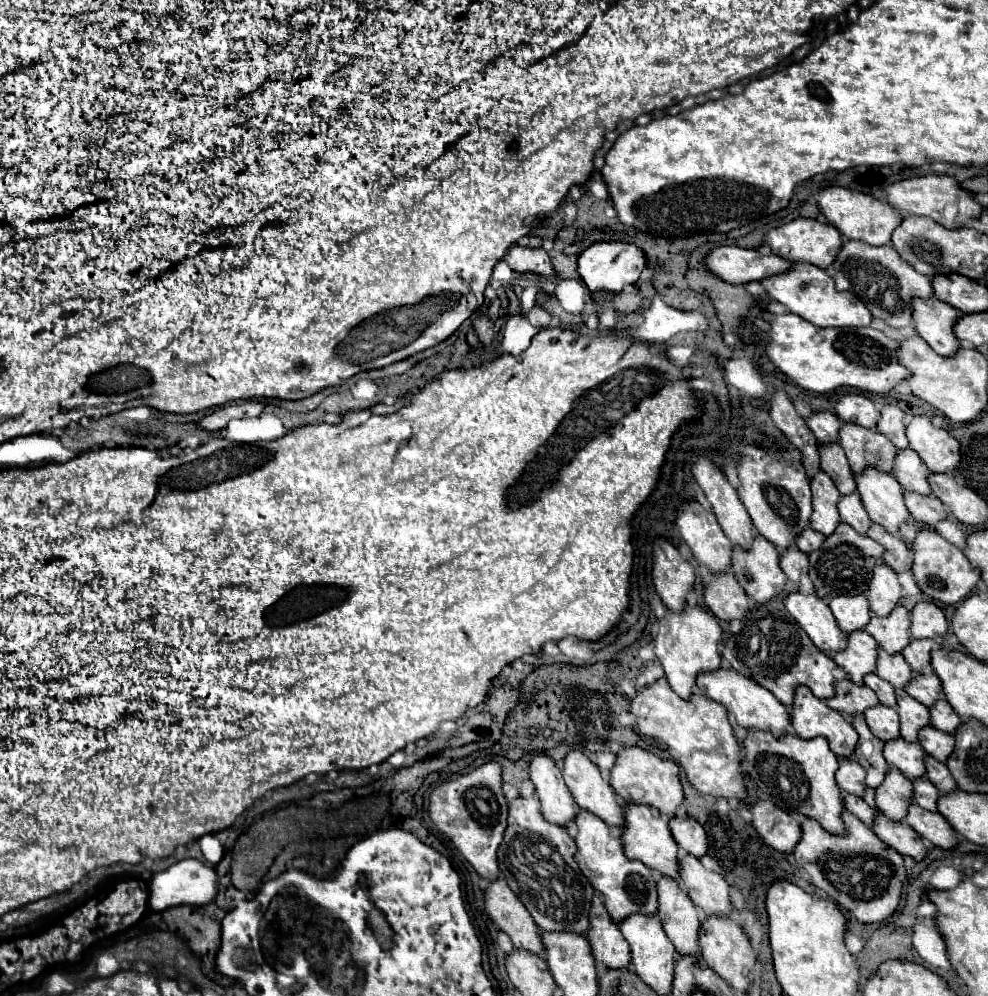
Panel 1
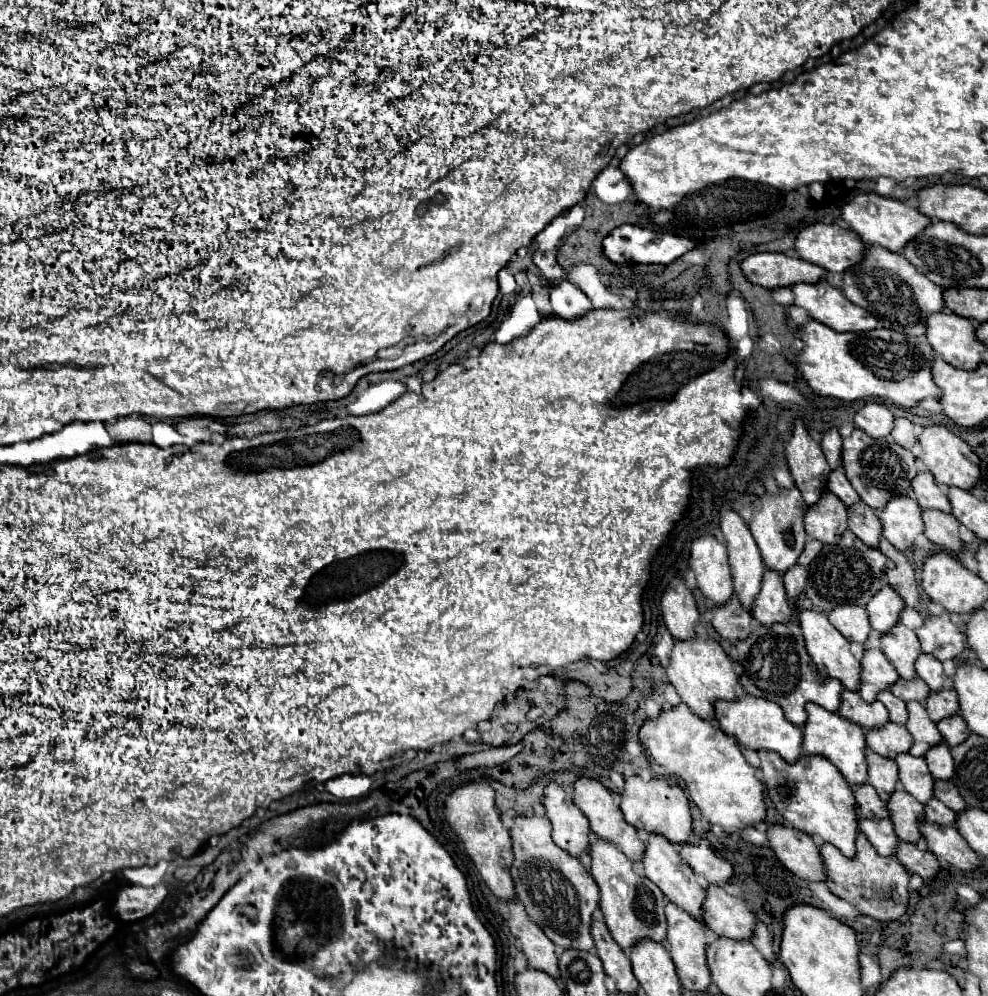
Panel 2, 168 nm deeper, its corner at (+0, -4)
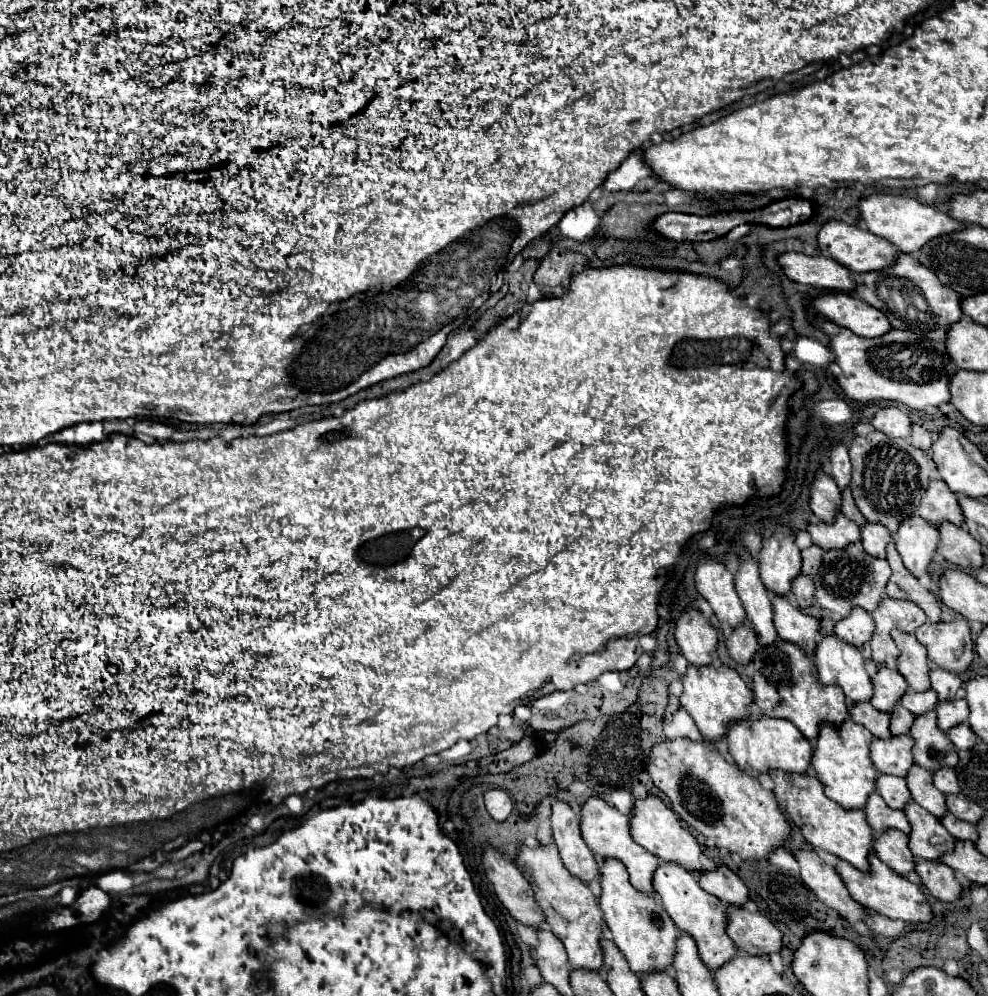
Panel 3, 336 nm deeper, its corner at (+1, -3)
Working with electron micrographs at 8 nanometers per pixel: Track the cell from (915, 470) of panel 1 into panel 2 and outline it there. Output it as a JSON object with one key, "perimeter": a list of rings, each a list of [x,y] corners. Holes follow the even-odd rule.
{"perimeter":[[[920,472],[912,480],[912,490],[922,510],[942,510],[942,512],[952,510],[948,502],[948,488],[938,484],[930,472]]]}

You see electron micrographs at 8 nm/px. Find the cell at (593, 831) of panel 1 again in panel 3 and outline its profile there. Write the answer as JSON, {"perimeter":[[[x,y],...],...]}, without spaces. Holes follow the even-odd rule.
{"perimeter":[[[607,857],[599,867],[599,883],[601,883],[601,899],[599,907],[603,911],[605,923],[613,933],[613,943],[625,955],[629,967],[643,975],[653,969],[667,969],[675,955],[675,941],[681,931],[675,927],[663,905],[647,893],[637,891],[629,877],[627,869],[619,859]]]}

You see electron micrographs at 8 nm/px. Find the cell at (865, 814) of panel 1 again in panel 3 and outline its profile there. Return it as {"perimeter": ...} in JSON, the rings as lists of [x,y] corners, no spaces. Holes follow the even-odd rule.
{"perimeter":[[[885,829],[885,833],[873,839],[875,855],[901,875],[907,875],[915,865],[915,857],[907,849],[907,839],[909,837],[899,829]]]}

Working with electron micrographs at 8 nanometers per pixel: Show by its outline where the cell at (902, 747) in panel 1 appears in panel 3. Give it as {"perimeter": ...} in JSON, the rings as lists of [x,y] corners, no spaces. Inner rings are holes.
{"perimeter":[[[915,763],[909,769],[909,773],[907,773],[905,779],[907,779],[907,787],[911,791],[913,801],[919,803],[923,809],[927,809],[931,815],[943,817],[943,813],[947,811],[945,801],[943,801],[945,795],[939,793],[939,789],[935,789],[931,785],[931,773]]]}

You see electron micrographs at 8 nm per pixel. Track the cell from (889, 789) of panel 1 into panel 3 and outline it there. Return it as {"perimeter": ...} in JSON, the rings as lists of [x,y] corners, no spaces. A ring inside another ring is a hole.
{"perimeter":[[[909,801],[905,805],[905,817],[911,825],[911,833],[909,833],[909,849],[915,857],[921,859],[937,859],[941,853],[951,851],[953,849],[953,837],[947,833],[947,829],[943,829],[943,825],[939,825],[939,819],[933,817],[931,813],[927,813],[923,807],[919,807],[915,801]],[[931,837],[941,837],[943,843],[941,845],[933,845]]]}

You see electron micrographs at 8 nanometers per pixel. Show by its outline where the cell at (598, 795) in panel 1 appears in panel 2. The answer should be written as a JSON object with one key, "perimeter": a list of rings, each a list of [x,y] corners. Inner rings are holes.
{"perimeter":[[[578,778],[576,784],[574,784],[574,804],[586,814],[586,818],[590,820],[590,830],[592,830],[598,838],[608,840],[608,842],[612,842],[614,846],[618,846],[632,862],[640,862],[640,860],[642,860],[644,842],[642,842],[642,838],[638,836],[638,830],[632,828],[628,822],[624,822],[622,810],[620,810],[620,806],[616,804],[614,796],[612,796],[598,780],[592,780],[592,778]]]}

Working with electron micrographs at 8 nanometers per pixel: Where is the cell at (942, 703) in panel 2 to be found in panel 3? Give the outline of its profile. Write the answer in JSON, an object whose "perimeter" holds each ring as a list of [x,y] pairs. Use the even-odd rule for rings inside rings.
{"perimeter":[[[965,699],[939,701],[935,711],[937,711],[937,725],[943,731],[951,729],[953,725],[959,725],[959,723],[967,721],[967,701]]]}

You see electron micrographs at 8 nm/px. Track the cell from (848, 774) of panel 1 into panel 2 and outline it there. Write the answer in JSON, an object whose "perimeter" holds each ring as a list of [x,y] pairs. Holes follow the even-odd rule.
{"perimeter":[[[870,784],[854,788],[854,798],[858,802],[858,818],[888,818],[890,812],[886,802],[882,802]]]}

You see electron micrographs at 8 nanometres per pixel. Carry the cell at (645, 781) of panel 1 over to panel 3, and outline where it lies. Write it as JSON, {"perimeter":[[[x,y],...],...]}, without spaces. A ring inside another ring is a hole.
{"perimeter":[[[657,795],[635,799],[631,811],[631,835],[641,847],[661,857],[663,861],[675,861],[683,865],[687,871],[701,871],[701,863],[699,863],[701,849],[697,839],[687,829],[683,829],[679,817]]]}

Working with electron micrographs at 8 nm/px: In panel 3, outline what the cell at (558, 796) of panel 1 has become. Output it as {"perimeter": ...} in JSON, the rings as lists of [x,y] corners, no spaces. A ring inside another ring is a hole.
{"perimeter":[[[553,799],[551,805],[551,827],[553,827],[553,839],[559,847],[559,855],[563,865],[569,873],[579,877],[581,881],[591,881],[599,875],[597,861],[593,851],[587,847],[587,843],[581,837],[579,831],[579,819],[575,811],[569,807],[569,803]]]}

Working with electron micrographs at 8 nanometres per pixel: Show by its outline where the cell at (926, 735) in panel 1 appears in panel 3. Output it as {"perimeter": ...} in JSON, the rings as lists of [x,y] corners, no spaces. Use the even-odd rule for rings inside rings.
{"perimeter":[[[941,767],[937,771],[933,771],[933,785],[941,791],[941,793],[959,793],[959,785],[957,785],[957,775],[953,769]]]}

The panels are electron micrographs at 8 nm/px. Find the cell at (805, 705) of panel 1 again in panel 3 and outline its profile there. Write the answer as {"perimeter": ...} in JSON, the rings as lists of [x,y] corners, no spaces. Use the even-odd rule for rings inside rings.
{"perimeter":[[[843,721],[839,727],[827,723],[819,727],[819,737],[815,741],[811,767],[825,785],[825,793],[843,807],[859,809],[865,805],[869,793],[875,791],[875,779],[879,771],[869,759],[871,741],[873,741],[871,731],[855,721]]]}

